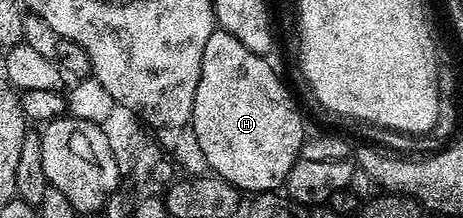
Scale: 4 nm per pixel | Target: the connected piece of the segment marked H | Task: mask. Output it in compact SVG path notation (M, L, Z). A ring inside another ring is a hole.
M216 28L204 44L204 60L200 64L200 84L196 84L196 100L189 125L200 140L200 149L208 159L210 170L217 177L230 182L240 192L251 190L251 195L277 191L285 187L286 177L296 164L303 142L307 141L302 114L290 95L290 90L278 79L278 74L266 63L263 55L252 52L226 30Z

